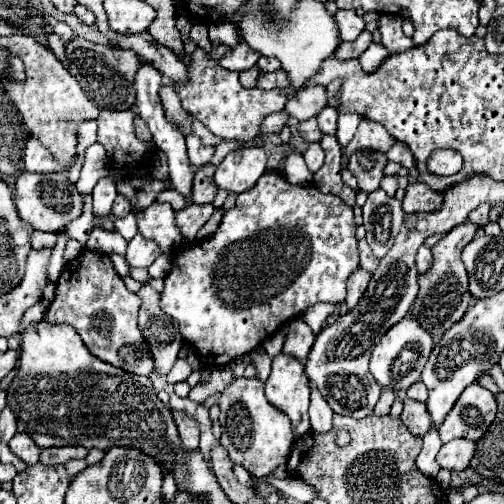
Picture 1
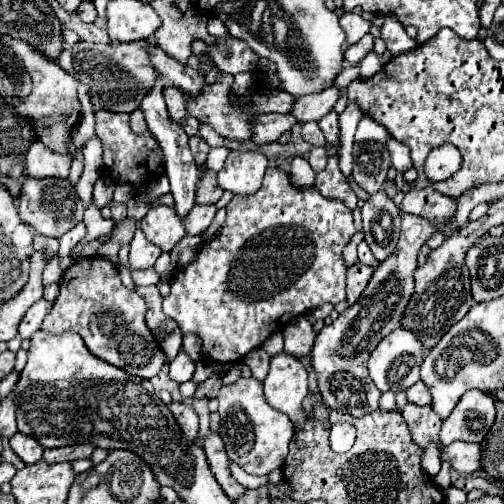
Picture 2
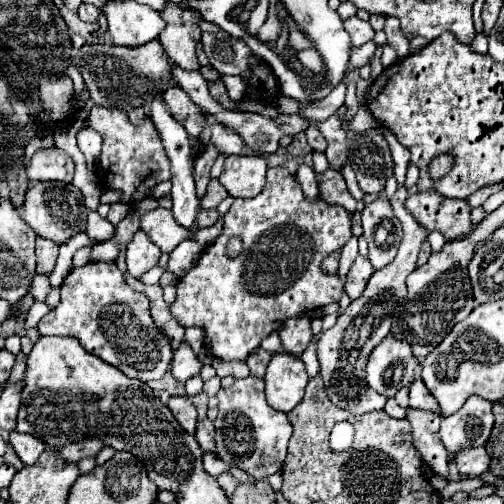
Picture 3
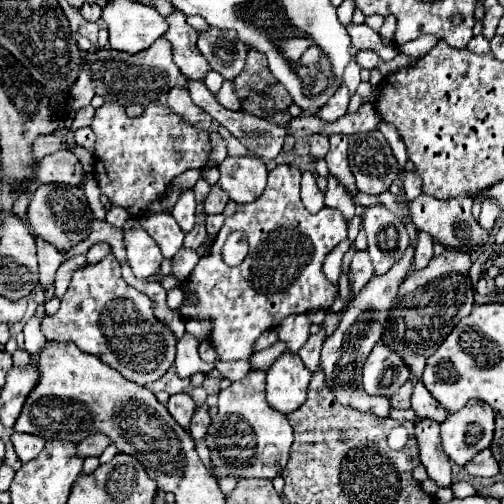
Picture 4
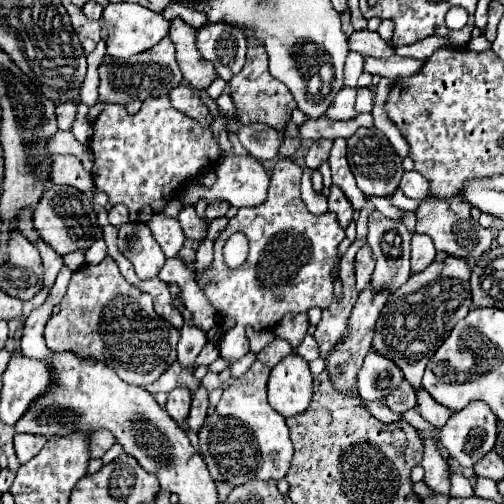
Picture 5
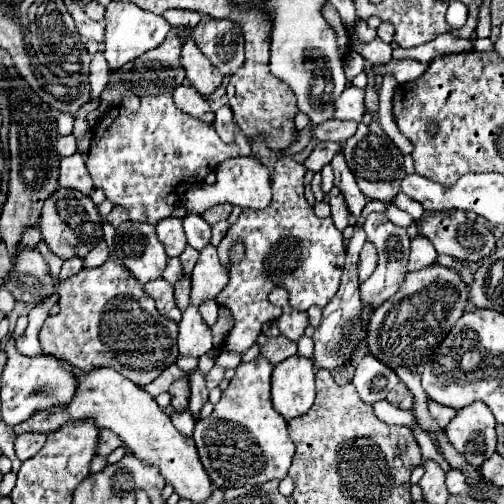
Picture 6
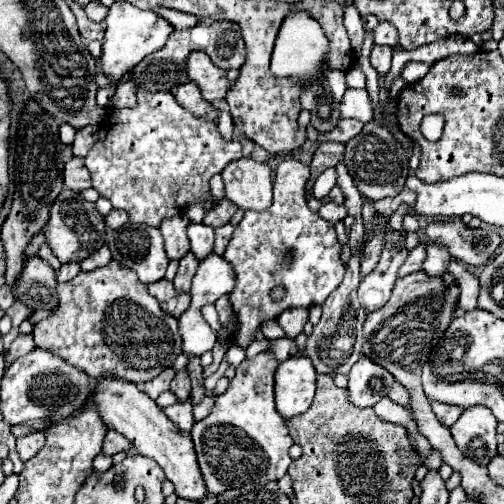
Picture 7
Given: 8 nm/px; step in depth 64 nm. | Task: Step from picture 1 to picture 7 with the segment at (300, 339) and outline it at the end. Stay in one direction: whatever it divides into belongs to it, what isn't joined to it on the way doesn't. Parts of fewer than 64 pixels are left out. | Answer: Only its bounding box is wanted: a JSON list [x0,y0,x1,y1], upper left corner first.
[278,308,308,340]

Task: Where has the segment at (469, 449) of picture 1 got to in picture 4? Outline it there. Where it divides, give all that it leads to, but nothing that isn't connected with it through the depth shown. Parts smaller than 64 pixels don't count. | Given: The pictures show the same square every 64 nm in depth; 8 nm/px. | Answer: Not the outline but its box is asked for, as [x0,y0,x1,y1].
[464,448,498,476]

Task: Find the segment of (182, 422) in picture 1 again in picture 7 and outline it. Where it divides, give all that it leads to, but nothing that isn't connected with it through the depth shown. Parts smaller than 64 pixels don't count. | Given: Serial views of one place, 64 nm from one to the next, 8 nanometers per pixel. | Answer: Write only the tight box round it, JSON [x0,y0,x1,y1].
[170,370,190,402]

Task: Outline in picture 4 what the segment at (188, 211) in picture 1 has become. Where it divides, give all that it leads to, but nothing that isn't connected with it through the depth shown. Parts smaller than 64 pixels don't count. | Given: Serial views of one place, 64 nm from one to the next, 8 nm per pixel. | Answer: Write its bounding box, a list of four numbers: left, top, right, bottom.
[206,214,224,234]

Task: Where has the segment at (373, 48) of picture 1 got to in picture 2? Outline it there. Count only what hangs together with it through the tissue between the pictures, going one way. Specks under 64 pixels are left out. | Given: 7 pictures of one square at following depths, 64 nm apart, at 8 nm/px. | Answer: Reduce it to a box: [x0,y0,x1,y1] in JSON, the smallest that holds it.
[360,50,382,78]

